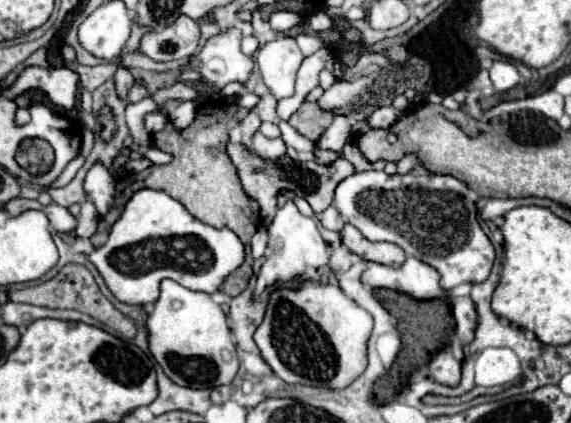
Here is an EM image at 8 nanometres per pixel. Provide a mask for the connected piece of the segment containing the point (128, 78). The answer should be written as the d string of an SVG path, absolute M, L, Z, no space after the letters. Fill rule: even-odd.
M117 66L115 84L117 84L117 94L119 94L121 98L125 98L125 96L127 96L127 90L129 90L131 84L133 84L133 76L131 76L131 72L129 72L125 66Z

